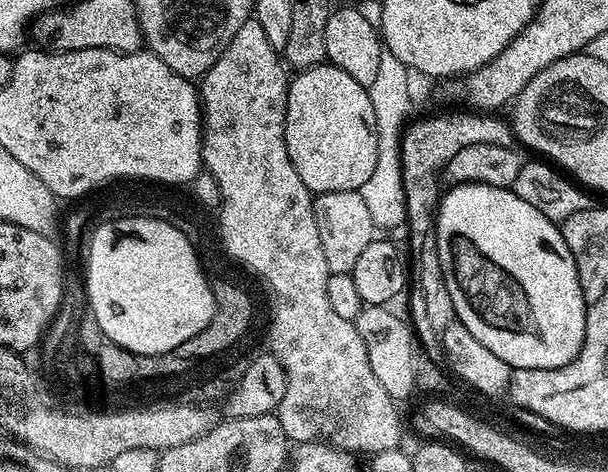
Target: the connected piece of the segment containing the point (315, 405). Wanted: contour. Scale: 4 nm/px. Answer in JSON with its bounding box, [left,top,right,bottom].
[200,18,402,454]

